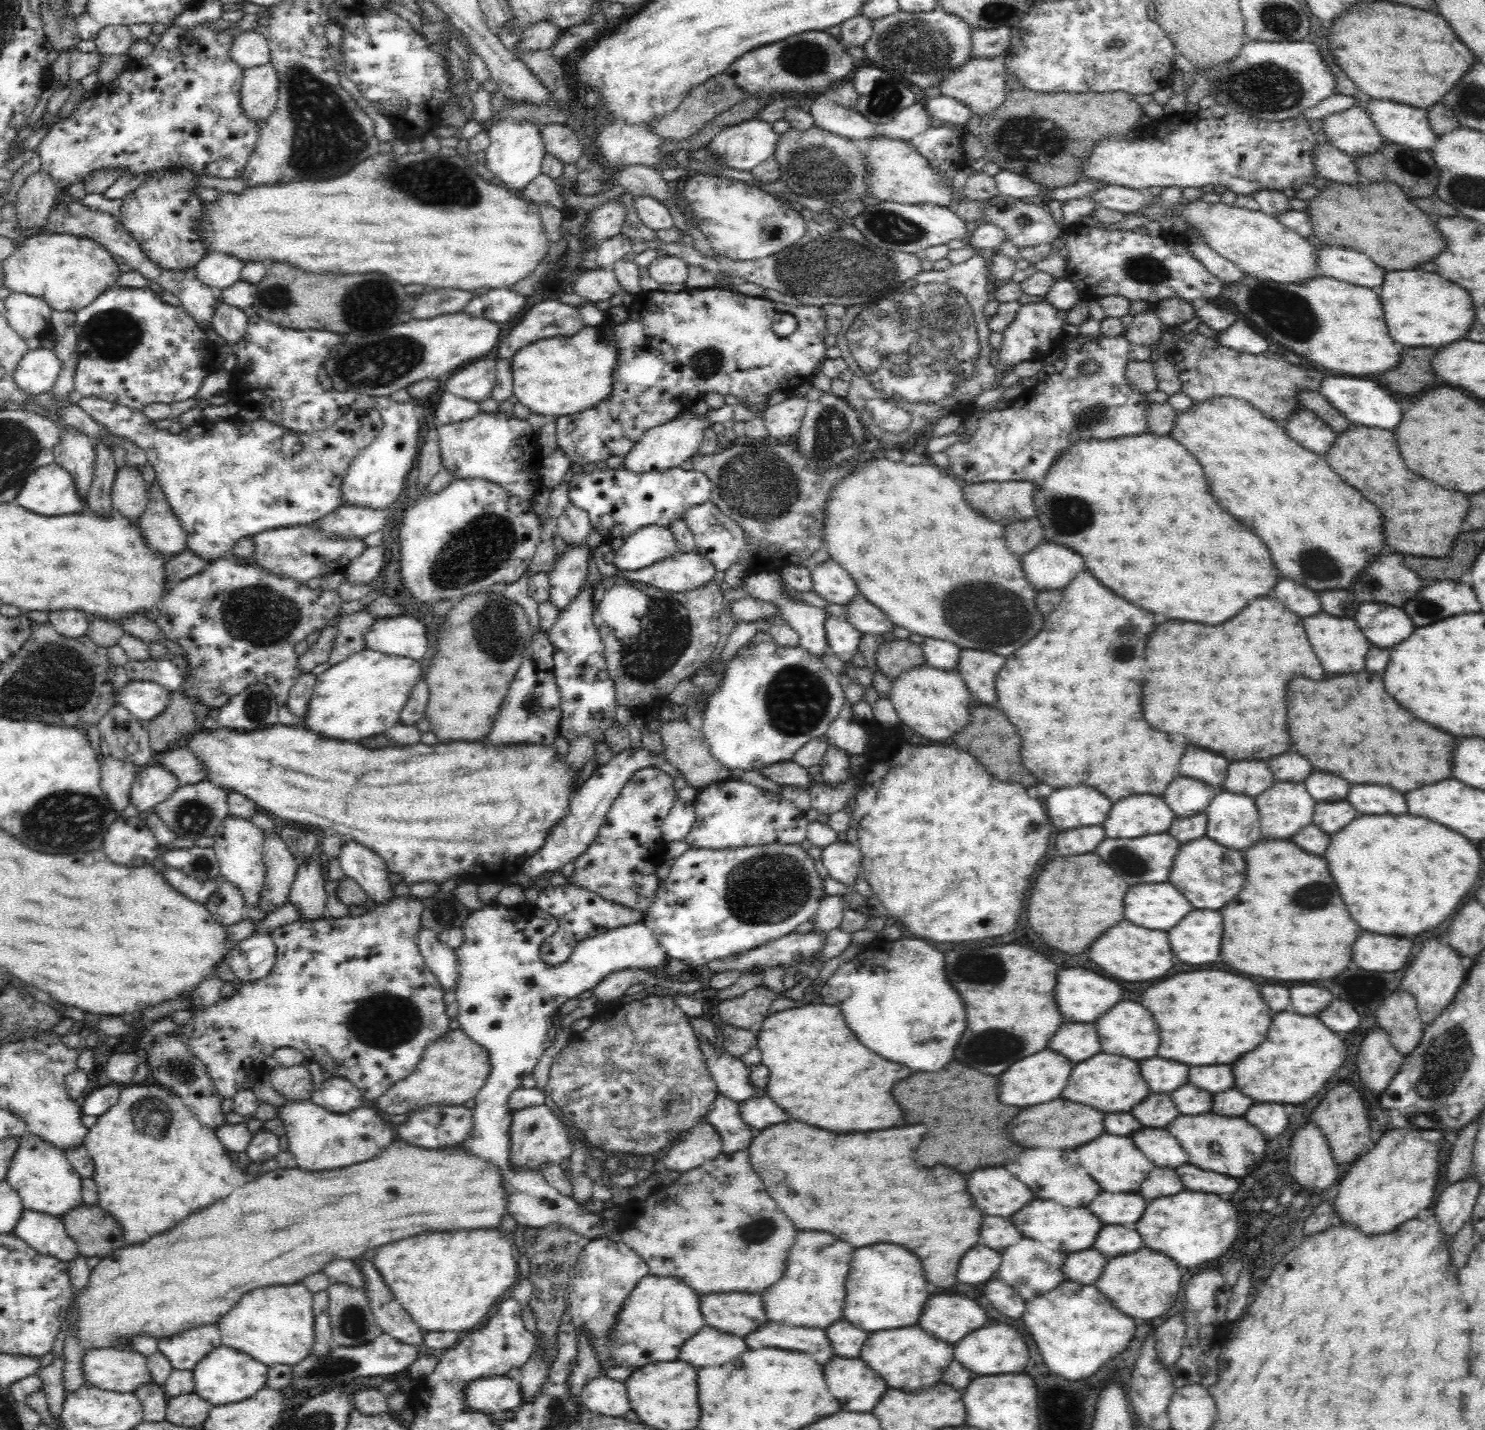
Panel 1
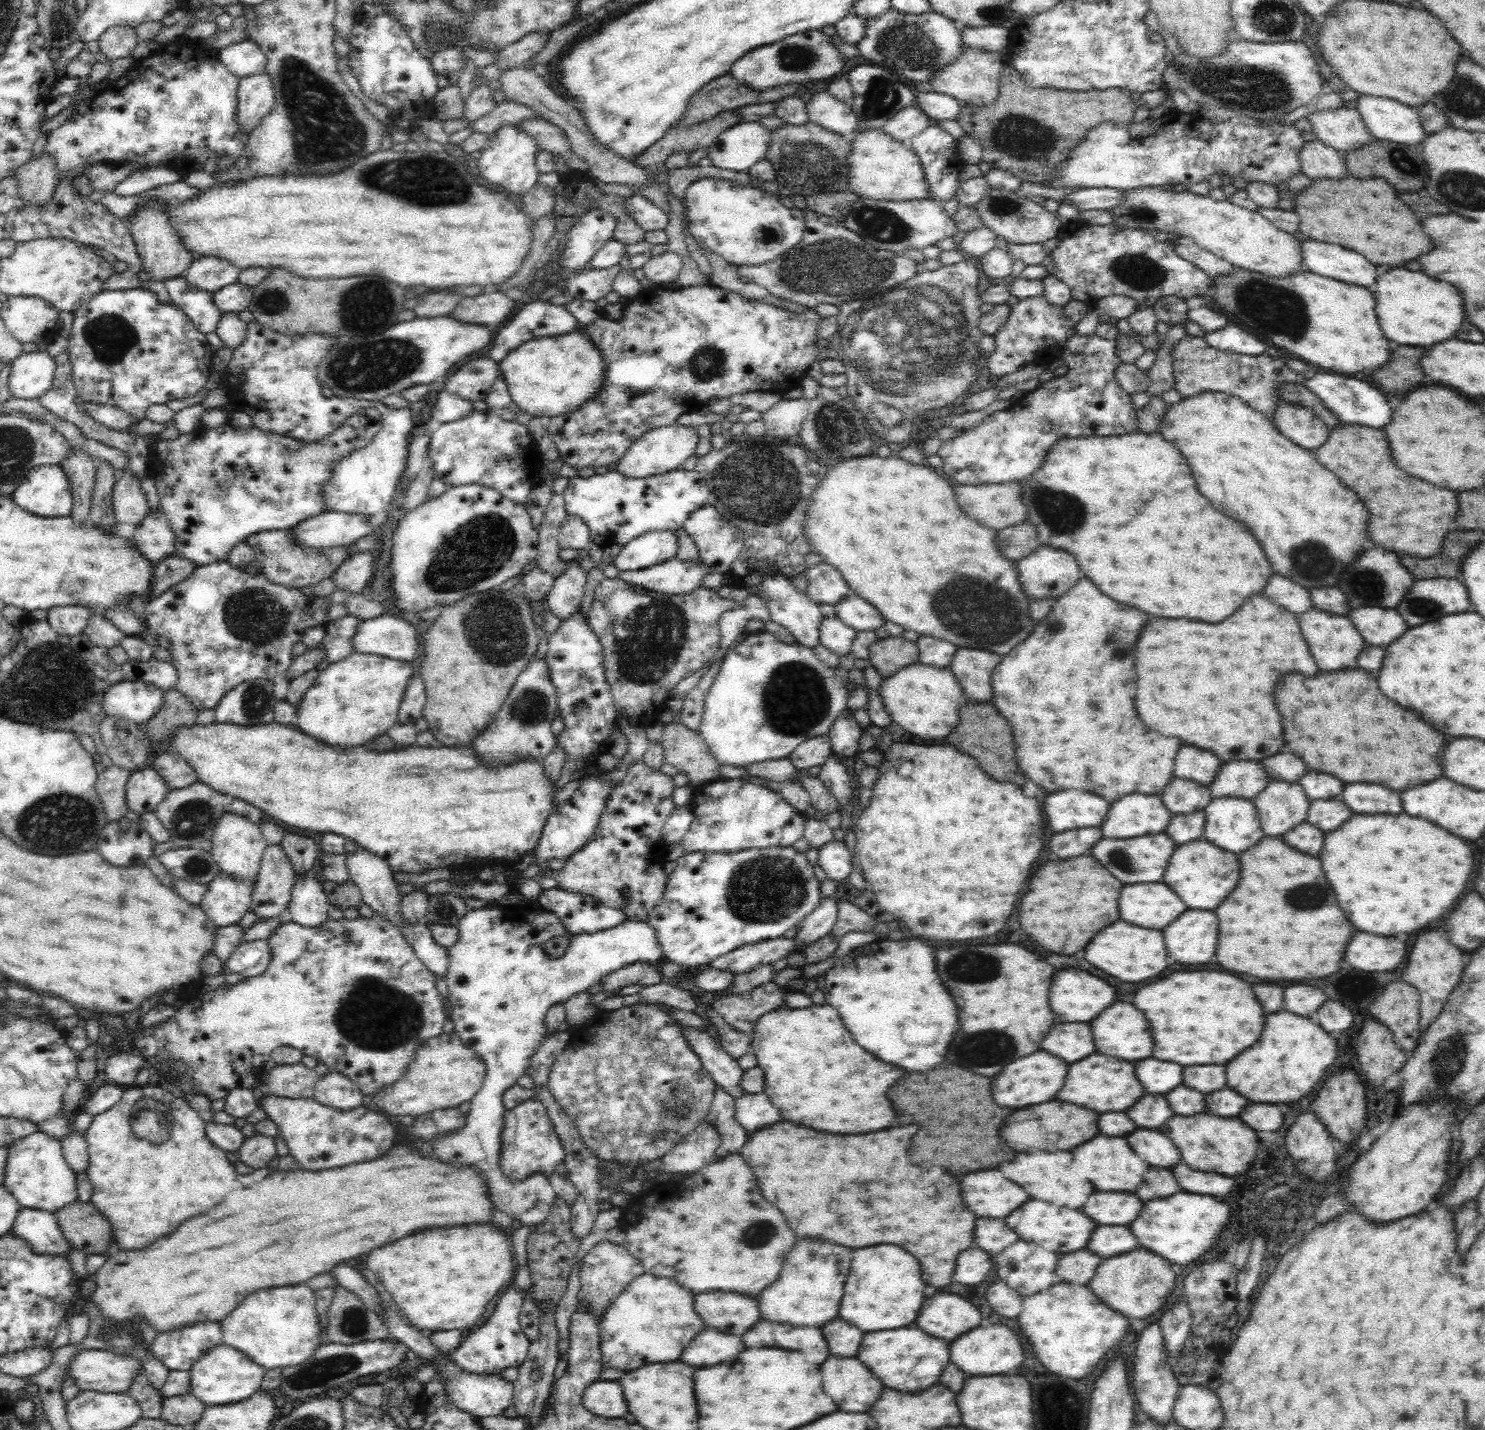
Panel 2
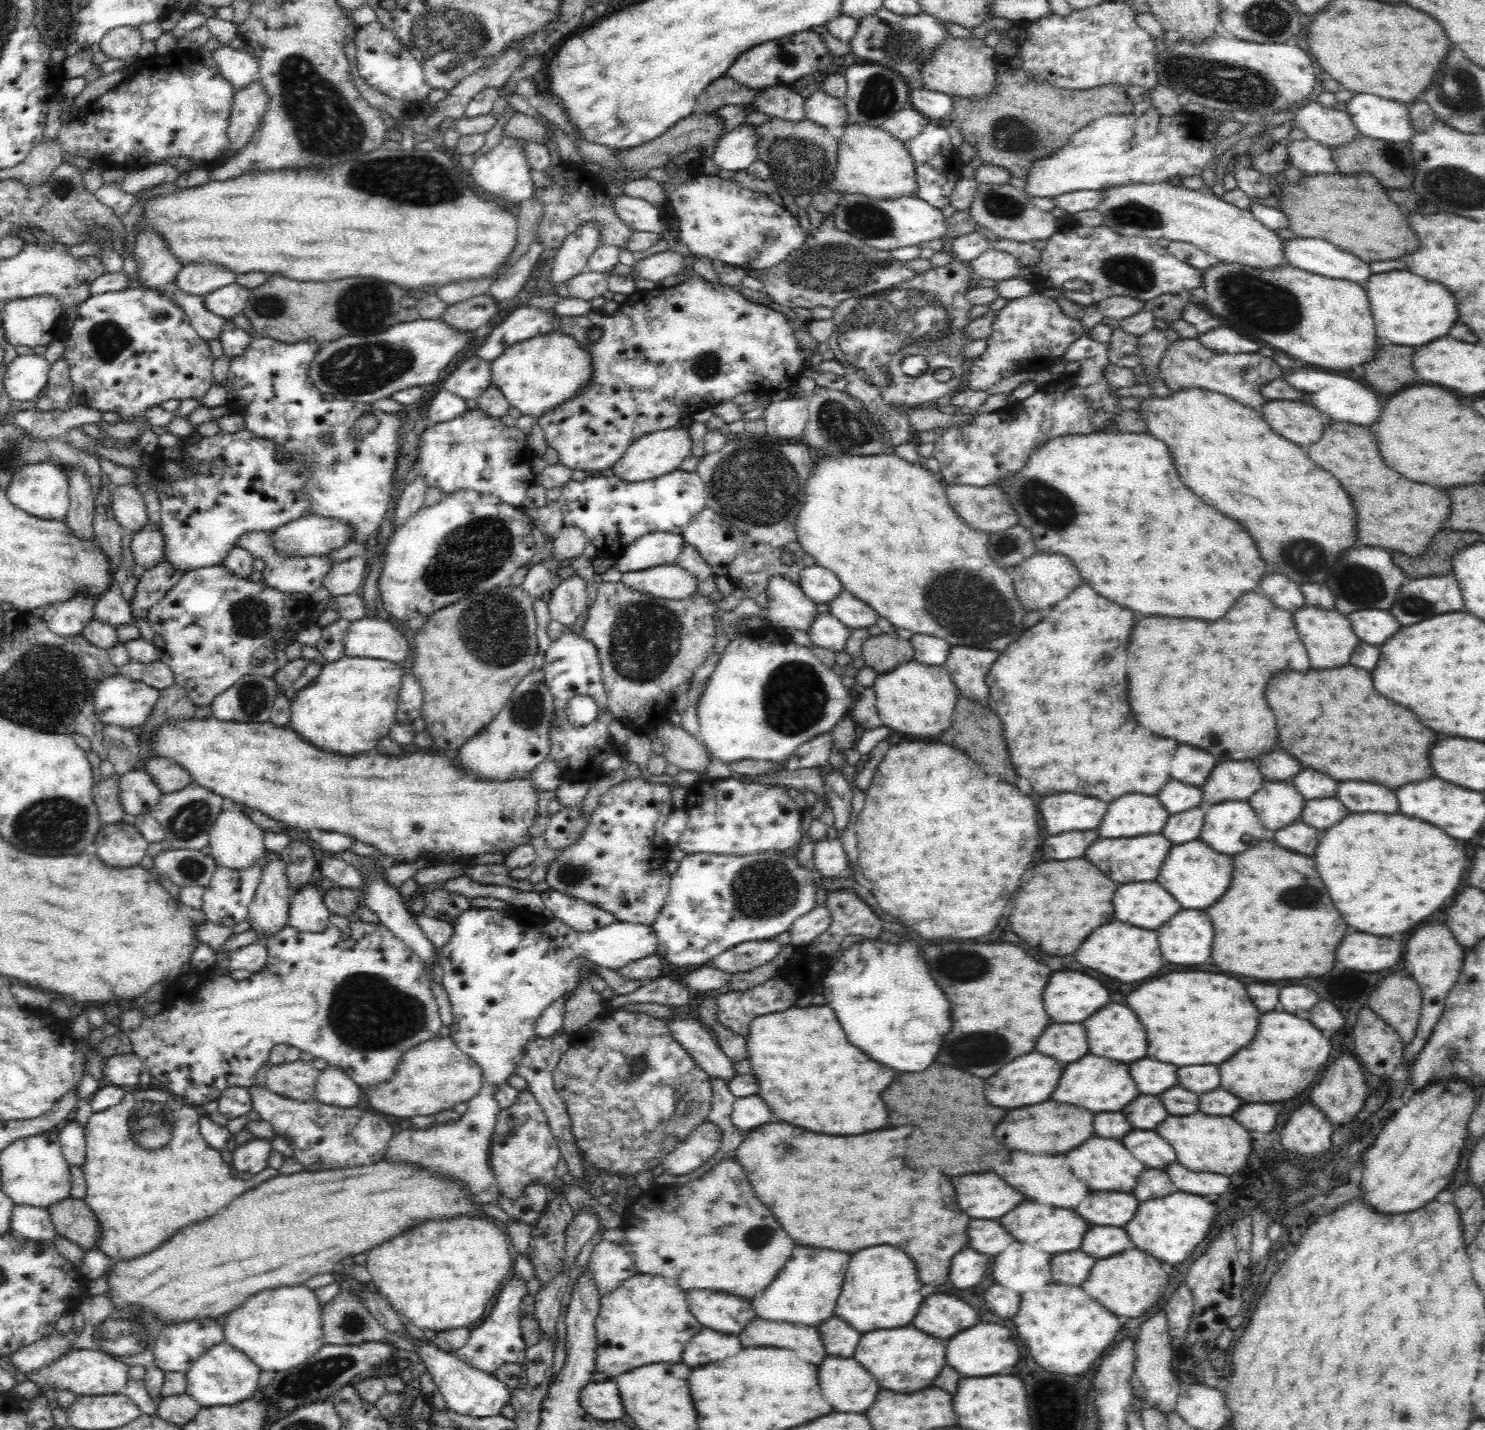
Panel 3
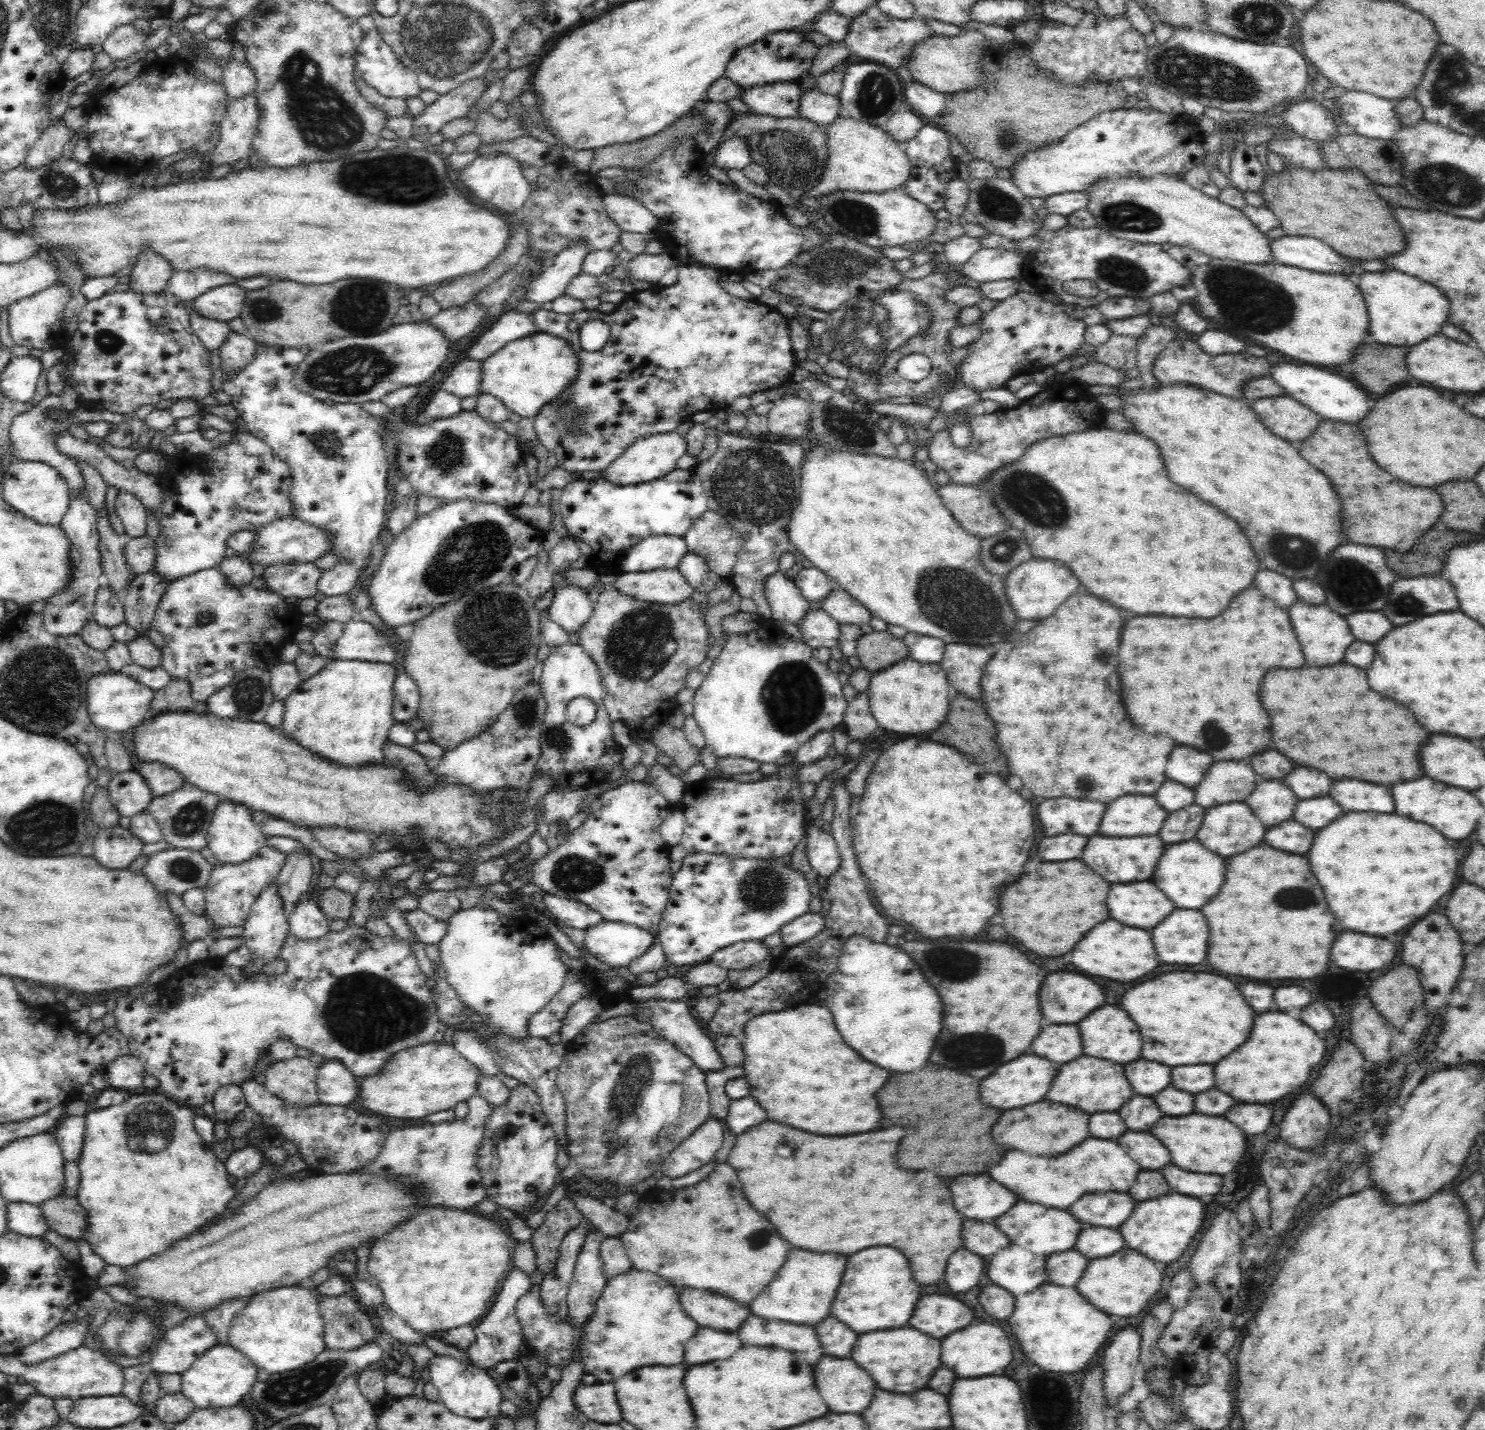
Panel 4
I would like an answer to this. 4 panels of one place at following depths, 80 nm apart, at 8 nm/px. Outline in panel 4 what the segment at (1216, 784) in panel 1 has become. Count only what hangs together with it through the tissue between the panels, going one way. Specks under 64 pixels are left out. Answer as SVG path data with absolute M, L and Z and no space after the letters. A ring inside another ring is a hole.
M1180 746L1174 748L1168 758L1166 777L1193 789L1212 763L1210 755Z

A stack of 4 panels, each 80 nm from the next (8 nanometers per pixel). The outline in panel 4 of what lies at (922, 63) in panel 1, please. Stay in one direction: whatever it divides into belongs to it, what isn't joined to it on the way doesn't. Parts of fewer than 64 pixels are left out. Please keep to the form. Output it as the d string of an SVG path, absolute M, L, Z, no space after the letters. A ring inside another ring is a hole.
M877 3L870 4L860 14L850 18L848 22L848 34L844 36L843 43L850 52L867 62L885 65L890 70L897 69L909 58L916 44L920 44L924 38L932 36L928 31L928 25L922 17L914 17L910 20L898 20L885 15Z

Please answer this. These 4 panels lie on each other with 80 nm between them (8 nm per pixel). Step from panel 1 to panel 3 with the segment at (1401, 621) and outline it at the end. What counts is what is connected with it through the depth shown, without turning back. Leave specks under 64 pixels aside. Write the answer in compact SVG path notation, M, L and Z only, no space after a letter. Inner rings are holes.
M1357 610L1346 617L1359 640L1368 644L1382 644L1398 630L1396 618L1387 610Z

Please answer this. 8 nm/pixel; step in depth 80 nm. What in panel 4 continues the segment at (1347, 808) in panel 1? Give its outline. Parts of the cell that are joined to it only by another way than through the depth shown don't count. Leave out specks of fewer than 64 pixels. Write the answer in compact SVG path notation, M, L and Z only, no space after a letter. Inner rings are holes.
M1326 796L1326 798L1298 800L1290 818L1312 830L1318 830L1318 828L1328 826L1328 822L1332 822L1340 814L1342 814L1340 806L1332 798Z

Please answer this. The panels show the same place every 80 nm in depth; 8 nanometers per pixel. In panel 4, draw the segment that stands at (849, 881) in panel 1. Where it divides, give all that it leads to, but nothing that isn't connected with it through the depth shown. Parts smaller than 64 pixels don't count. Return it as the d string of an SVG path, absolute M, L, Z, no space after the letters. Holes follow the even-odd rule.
M808 821L805 826L805 854L812 870L818 877L828 879L838 870L840 855L833 836L822 828Z

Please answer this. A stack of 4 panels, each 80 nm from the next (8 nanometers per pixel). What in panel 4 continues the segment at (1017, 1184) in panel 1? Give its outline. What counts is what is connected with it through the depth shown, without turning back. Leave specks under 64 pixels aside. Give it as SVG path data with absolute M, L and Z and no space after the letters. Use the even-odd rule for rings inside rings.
M988 1174L972 1176L972 1184L962 1184L962 1176L950 1180L950 1192L954 1208L974 1220L990 1220L1008 1212L1018 1200L1000 1183L994 1182Z

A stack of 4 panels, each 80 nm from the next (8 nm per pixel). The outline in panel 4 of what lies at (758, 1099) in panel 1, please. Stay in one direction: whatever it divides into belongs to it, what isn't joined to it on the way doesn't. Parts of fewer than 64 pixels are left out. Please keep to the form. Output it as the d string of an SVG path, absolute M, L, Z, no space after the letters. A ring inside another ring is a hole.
M748 1096L731 1100L728 1104L725 1124L732 1134L742 1134L748 1128L752 1128L764 1120L766 1120L764 1110L756 1104L756 1100L752 1100Z

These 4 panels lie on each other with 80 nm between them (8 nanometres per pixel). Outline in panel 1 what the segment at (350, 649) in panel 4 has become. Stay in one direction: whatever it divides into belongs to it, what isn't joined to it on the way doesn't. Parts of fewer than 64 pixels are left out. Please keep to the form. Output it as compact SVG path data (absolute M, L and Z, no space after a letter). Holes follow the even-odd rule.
M408 615L376 618L364 634L364 649L418 661L428 652L428 636L422 623Z

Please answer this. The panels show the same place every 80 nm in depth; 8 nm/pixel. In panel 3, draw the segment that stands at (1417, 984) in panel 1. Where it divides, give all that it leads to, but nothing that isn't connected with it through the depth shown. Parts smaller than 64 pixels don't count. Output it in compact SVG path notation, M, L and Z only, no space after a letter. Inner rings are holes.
M1426 922L1420 928L1414 930L1414 934L1408 938L1404 954L1404 968L1403 971L1407 972L1421 988L1421 995L1423 998L1421 1006L1421 1016L1419 1018L1418 1026L1416 1026L1416 1034L1410 1038L1410 1042L1405 1044L1402 1050L1402 1060L1400 1064L1396 1064L1396 1068L1402 1067L1404 1072L1408 1072L1410 1067L1413 1066L1418 1053L1424 1048L1428 1042L1429 1036L1432 1034L1436 1023L1444 1014L1444 1004L1446 1002L1448 993L1452 987L1458 982L1464 962L1464 949L1456 941L1454 935L1450 934L1450 930L1444 924L1438 922ZM1438 930L1444 930L1446 934L1434 934ZM1452 936L1452 938L1450 938ZM1452 940L1452 942L1450 942ZM1452 948L1452 950L1450 950Z

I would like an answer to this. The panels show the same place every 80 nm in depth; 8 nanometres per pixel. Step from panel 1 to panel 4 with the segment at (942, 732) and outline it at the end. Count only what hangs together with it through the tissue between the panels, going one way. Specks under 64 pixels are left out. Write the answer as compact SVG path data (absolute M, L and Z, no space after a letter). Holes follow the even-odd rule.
M909 656L872 673L866 688L868 709L879 726L902 734L925 734L937 728L944 722L951 693L944 670L938 663L921 663Z

